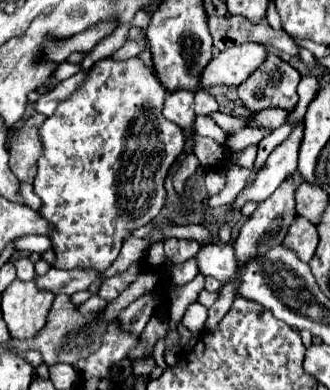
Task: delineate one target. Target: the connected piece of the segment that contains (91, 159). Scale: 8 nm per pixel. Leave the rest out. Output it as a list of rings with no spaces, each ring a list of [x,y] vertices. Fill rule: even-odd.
[[[137,57],[129,61],[101,59],[93,65],[83,87],[65,99],[39,127],[45,153],[37,161],[39,171],[33,187],[43,201],[39,215],[55,227],[51,233],[57,255],[53,267],[93,267],[105,271],[119,255],[127,231],[151,223],[161,211],[165,201],[163,183],[167,171],[185,145],[183,129],[173,121],[167,121],[161,113],[163,97],[165,87]]]

